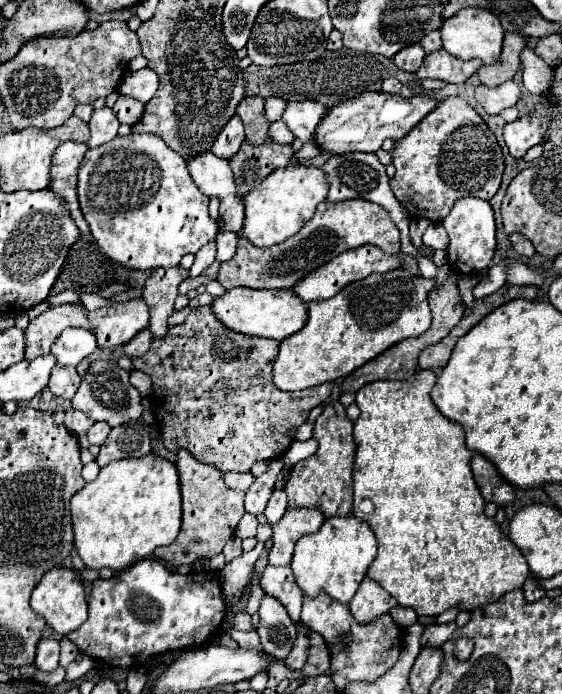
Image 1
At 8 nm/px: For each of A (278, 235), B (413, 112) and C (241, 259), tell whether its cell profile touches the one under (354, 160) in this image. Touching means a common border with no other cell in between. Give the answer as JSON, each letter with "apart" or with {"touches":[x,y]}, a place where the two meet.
{"A":{"touches":[327,183]},"B":{"touches":[354,152]},"C":{"touches":[374,203]}}

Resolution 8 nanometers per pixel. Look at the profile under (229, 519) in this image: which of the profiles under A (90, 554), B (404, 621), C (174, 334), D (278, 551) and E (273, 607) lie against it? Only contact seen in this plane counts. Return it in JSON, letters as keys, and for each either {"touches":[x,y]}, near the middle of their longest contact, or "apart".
{"A":{"touches":[181,511]},"B":"apart","C":{"touches":[201,461]},"D":"apart","E":"apart"}

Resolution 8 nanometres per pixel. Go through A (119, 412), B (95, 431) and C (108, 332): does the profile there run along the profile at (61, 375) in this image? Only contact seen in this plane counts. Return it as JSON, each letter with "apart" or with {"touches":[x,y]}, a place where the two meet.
{"A":{"touches":[76,390]},"B":"apart","C":"apart"}

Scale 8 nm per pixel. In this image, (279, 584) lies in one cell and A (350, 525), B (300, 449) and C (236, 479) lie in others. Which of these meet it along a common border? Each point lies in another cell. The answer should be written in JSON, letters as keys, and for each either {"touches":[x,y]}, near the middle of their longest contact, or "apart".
{"A":{"touches":[296,581]},"B":"apart","C":"apart"}

